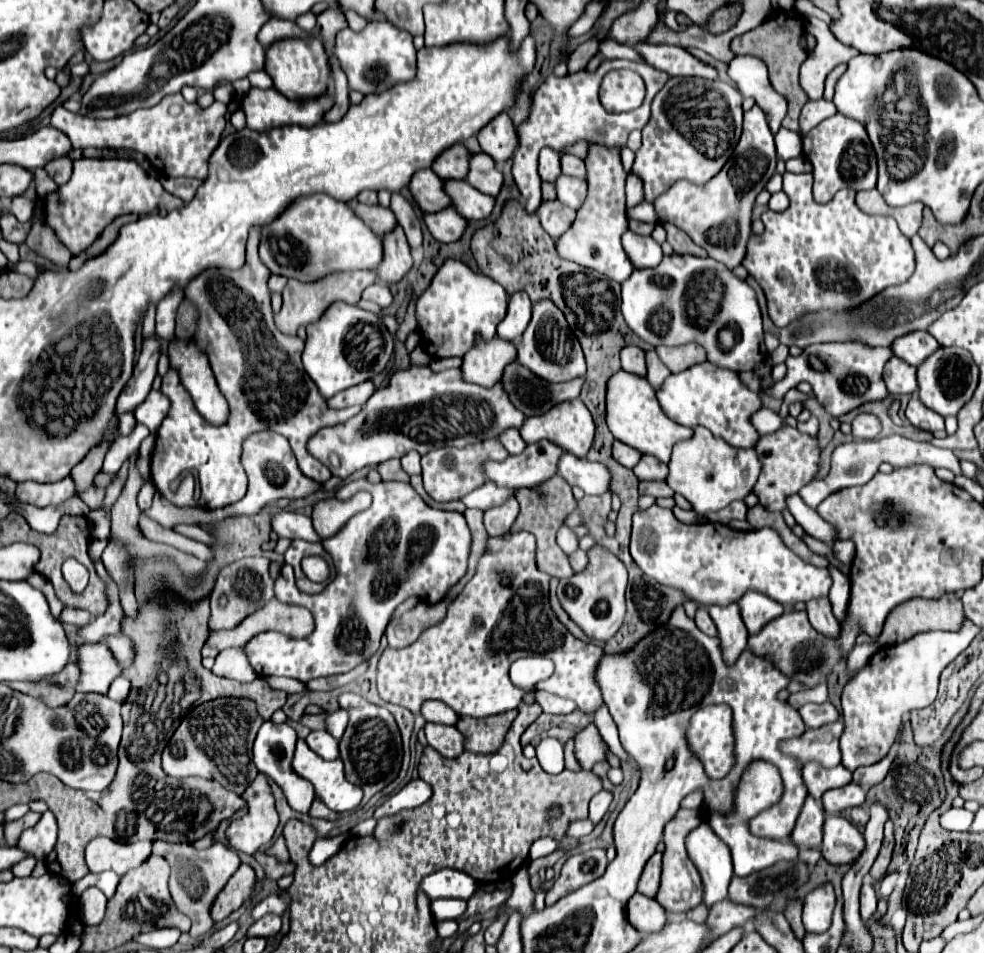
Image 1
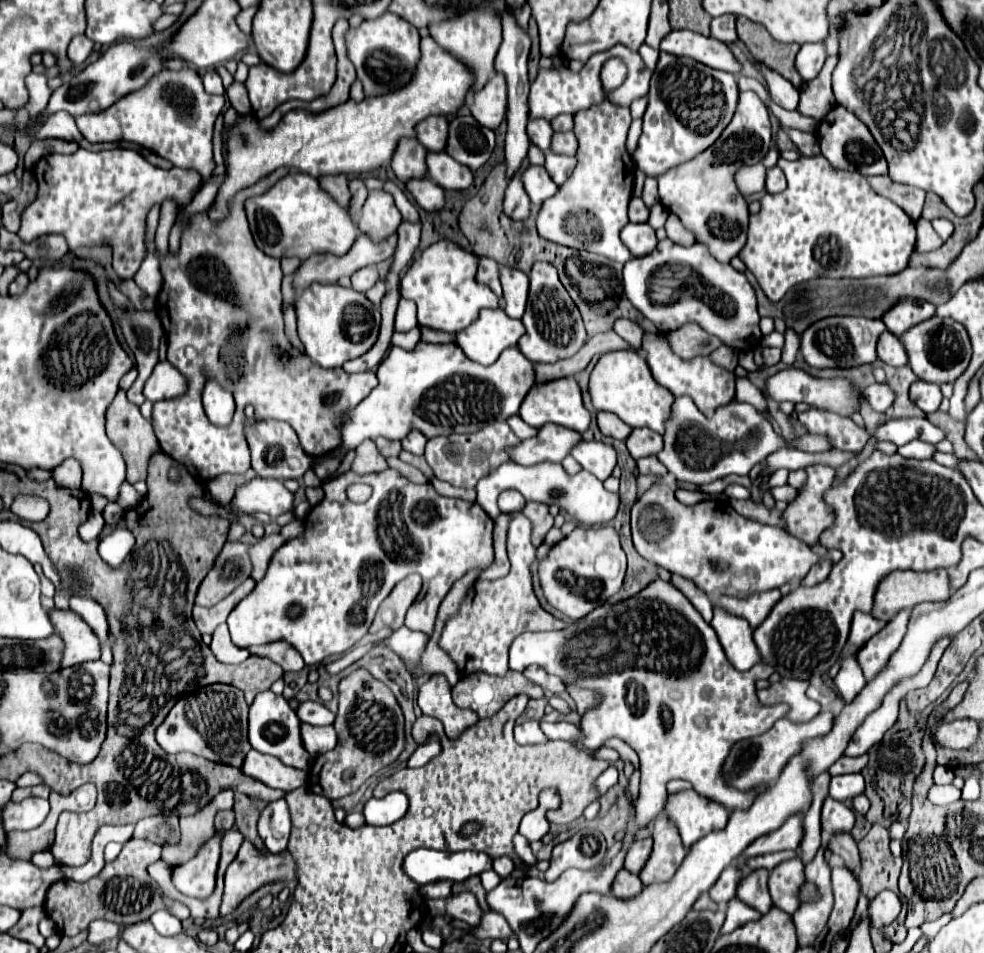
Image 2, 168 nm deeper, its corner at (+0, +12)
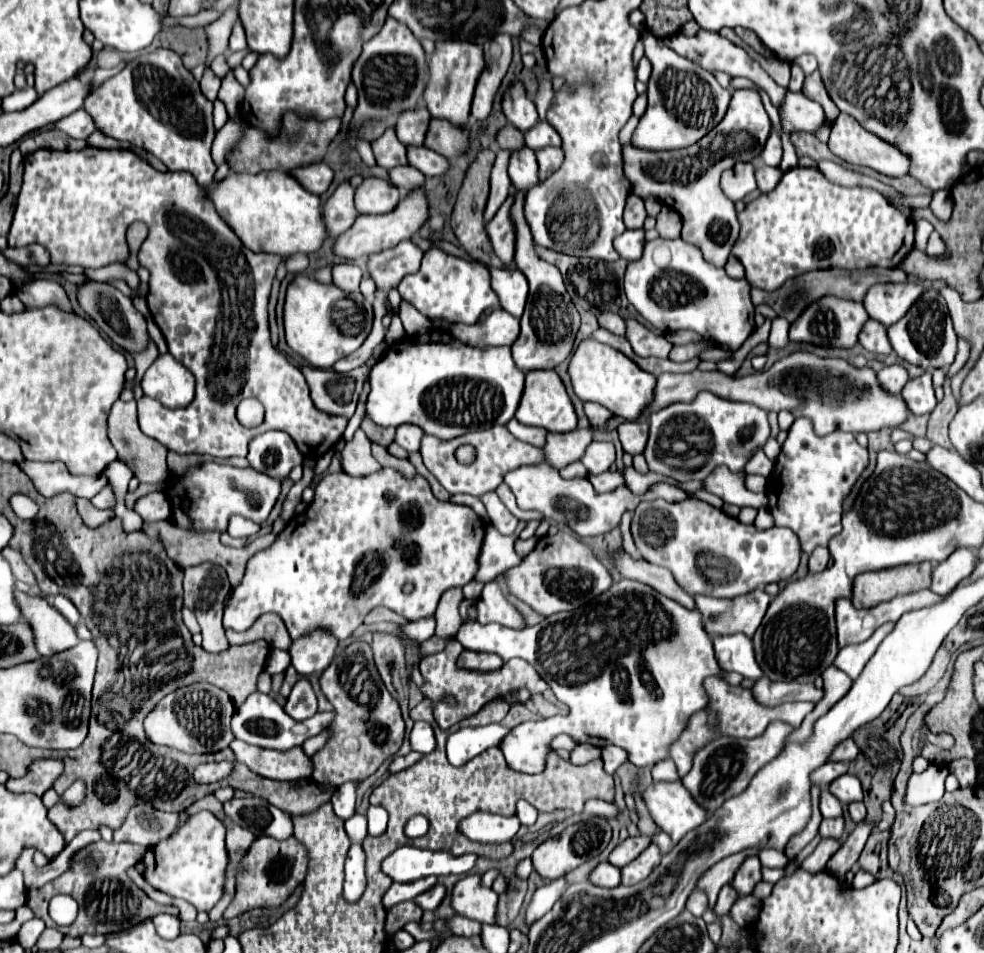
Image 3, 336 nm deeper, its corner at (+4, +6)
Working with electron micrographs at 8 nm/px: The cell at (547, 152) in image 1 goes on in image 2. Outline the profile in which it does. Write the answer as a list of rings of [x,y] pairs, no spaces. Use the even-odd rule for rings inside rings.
[[[530,119],[530,121],[528,121],[528,137],[530,137],[530,141],[532,141],[536,147],[540,147],[544,153],[550,151],[552,135],[554,135],[554,129],[550,127],[548,121],[540,121],[540,119],[536,119],[536,121]]]

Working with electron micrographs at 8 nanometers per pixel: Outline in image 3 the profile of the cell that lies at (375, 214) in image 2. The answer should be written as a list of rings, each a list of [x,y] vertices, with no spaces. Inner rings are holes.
[[[366,177],[354,195],[354,203],[360,213],[388,213],[398,205],[398,201],[398,187],[380,177]]]

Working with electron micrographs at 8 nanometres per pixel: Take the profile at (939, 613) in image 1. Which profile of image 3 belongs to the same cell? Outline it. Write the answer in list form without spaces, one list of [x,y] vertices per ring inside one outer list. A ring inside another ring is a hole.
[[[910,563],[906,567],[888,567],[886,571],[866,571],[854,579],[854,607],[874,607],[896,595],[916,593],[930,587],[930,563]]]

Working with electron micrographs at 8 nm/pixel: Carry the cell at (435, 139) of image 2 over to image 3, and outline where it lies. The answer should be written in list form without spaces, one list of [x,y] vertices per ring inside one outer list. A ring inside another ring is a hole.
[[[418,107],[414,111],[402,111],[402,115],[398,115],[396,127],[394,127],[398,141],[402,141],[404,145],[408,145],[408,143],[424,145],[428,121],[430,121],[430,113],[426,111],[426,107]]]

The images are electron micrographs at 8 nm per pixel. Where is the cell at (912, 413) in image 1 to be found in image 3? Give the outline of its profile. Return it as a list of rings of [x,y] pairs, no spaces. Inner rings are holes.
[[[926,371],[924,375],[910,379],[906,387],[902,389],[902,397],[914,415],[932,413],[932,409],[936,407],[936,397],[932,389],[932,373]]]

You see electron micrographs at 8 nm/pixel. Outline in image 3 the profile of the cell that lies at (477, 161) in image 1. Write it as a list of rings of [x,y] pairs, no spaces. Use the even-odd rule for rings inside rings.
[[[430,119],[430,131],[426,131],[424,147],[452,159],[468,149],[468,133],[446,119]]]

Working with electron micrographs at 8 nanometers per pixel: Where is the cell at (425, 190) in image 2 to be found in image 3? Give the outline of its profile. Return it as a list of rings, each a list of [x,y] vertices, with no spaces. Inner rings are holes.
[[[408,165],[408,167],[394,167],[394,169],[388,171],[388,175],[390,175],[390,181],[402,191],[412,191],[412,189],[422,187],[426,183],[426,177],[412,165]]]

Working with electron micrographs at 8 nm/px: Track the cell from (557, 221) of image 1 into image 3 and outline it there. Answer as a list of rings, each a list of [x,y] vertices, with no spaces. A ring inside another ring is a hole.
[[[522,147],[522,151],[512,151],[508,175],[516,189],[528,191],[532,185],[536,185],[538,183],[538,165],[536,165],[534,151],[528,147]]]

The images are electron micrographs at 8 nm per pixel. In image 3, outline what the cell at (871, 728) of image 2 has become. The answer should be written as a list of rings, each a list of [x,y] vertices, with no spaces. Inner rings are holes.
[[[846,739],[846,743],[838,743],[838,747],[834,747],[834,751],[830,753],[830,761],[844,761],[850,763],[854,761],[858,755],[858,747],[852,739]]]

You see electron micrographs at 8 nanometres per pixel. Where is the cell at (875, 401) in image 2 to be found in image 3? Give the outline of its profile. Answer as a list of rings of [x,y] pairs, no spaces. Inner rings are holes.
[[[886,365],[878,371],[878,379],[882,383],[882,387],[890,393],[900,393],[902,387],[906,385],[906,381],[910,379],[908,377],[908,371],[902,367],[902,365]]]

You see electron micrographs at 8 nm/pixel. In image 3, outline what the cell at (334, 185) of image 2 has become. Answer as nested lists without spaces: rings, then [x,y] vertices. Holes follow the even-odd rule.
[[[322,161],[320,163],[310,163],[306,167],[294,167],[288,173],[294,179],[298,179],[298,183],[306,191],[310,191],[314,195],[322,195],[328,189],[328,185],[332,183],[332,177],[334,177],[332,169],[326,163],[322,163]]]

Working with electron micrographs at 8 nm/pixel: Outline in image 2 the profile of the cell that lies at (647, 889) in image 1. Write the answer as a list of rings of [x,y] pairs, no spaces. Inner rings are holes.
[[[640,839],[640,841],[636,841],[630,847],[628,855],[626,855],[626,863],[624,863],[626,869],[630,873],[636,873],[638,875],[644,869],[650,853],[652,853],[652,839]]]

